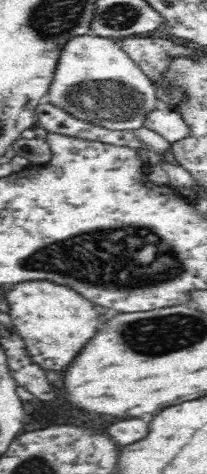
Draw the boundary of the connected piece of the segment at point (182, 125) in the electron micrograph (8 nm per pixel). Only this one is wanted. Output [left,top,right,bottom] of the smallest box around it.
[141,107,189,141]

